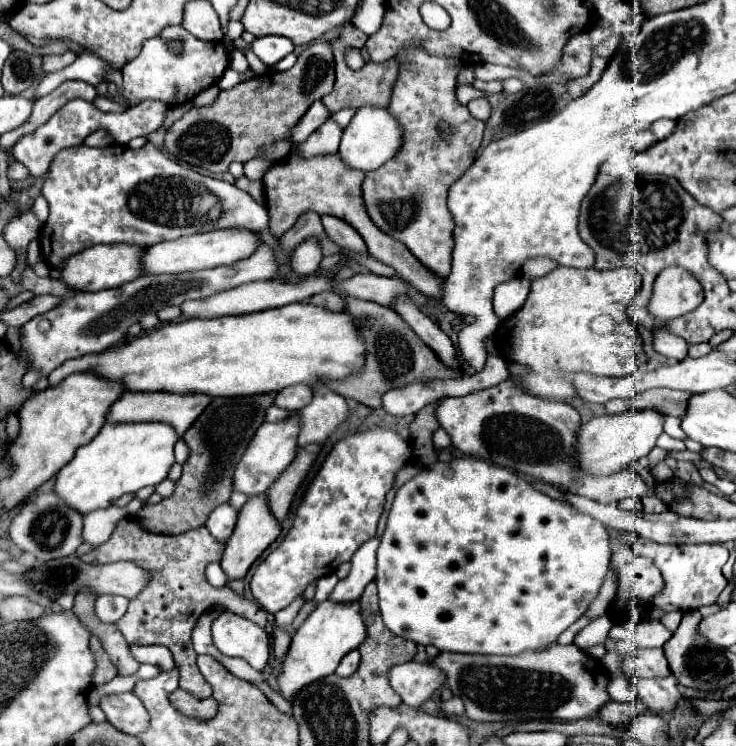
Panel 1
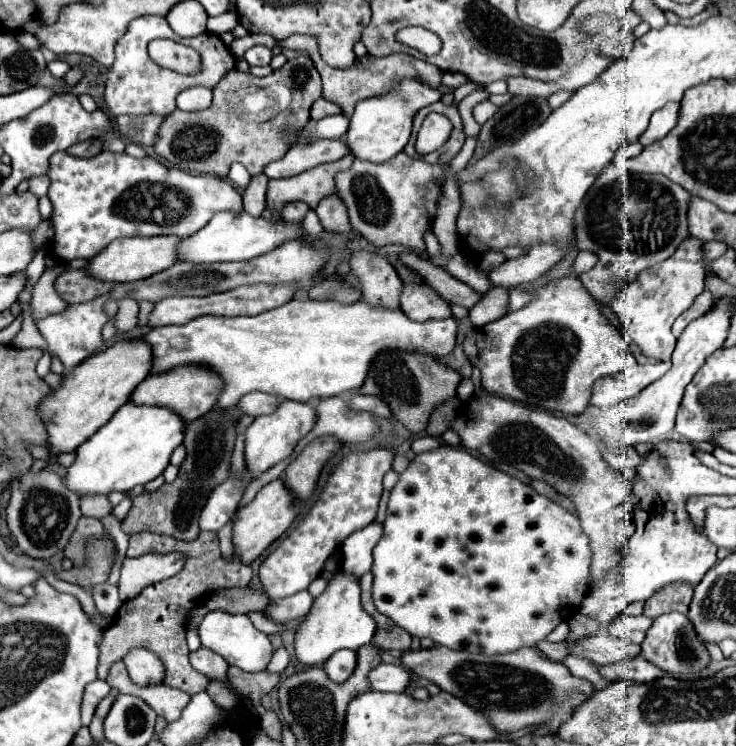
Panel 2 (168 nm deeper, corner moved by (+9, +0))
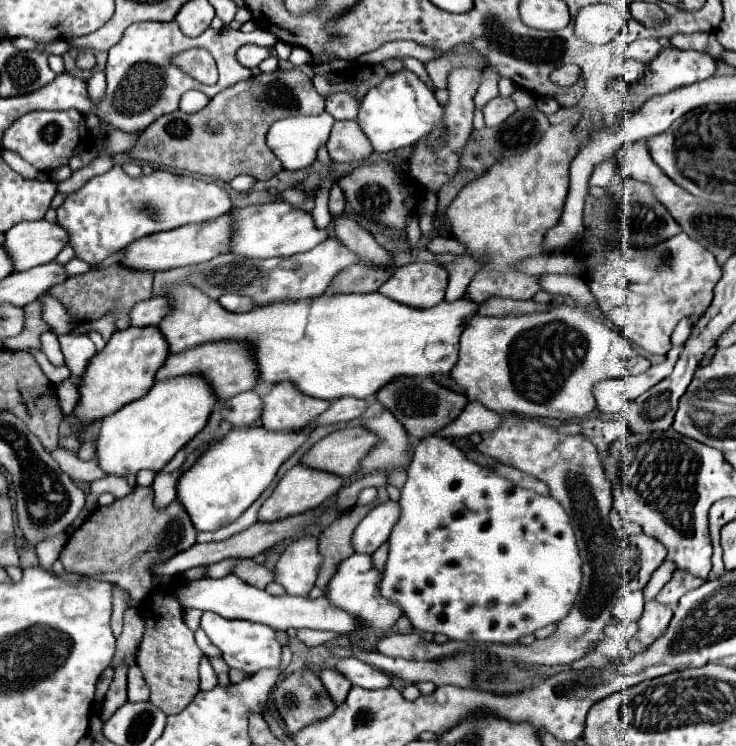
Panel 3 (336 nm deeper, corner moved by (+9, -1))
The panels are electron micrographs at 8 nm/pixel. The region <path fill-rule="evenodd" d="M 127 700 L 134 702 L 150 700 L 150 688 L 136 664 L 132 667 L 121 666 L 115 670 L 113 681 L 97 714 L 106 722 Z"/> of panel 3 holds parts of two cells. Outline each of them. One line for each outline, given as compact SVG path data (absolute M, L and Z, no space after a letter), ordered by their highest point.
M136 664L128 667L127 682L129 701L138 702L150 700L150 688L147 686L142 671L139 670L139 666Z
M121 666L120 669L115 670L113 681L97 711L104 722L109 720L115 711L128 700L127 673L128 667L126 666Z

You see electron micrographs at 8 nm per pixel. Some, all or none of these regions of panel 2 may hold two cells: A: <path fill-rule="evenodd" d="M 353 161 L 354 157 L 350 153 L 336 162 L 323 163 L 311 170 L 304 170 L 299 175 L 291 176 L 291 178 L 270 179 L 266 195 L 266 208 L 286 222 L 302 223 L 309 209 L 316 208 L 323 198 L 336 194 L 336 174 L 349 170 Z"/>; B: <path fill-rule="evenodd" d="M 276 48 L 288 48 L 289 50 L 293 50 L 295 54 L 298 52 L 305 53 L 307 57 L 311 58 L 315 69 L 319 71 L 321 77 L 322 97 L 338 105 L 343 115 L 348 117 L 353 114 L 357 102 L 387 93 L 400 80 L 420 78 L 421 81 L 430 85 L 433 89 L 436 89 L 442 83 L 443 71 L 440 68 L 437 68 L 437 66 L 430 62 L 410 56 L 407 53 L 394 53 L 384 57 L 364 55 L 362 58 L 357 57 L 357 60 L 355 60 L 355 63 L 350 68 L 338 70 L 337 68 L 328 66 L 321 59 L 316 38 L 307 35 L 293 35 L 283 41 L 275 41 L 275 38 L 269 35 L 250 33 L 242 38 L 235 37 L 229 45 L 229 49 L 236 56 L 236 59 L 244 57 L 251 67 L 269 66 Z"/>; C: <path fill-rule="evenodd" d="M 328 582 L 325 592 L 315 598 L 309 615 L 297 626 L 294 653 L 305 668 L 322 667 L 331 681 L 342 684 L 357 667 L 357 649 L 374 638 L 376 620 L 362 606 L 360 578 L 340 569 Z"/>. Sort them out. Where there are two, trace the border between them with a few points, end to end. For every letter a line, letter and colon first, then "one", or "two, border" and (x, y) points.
A: two, border (309, 208), (302, 201), (289, 201), (282, 208), (279, 215)
B: two, border (274, 50), (267, 45), (256, 44), (251, 46), (244, 53), (244, 56)
C: two, border (355, 651), (348, 648), (337, 649), (322, 666)

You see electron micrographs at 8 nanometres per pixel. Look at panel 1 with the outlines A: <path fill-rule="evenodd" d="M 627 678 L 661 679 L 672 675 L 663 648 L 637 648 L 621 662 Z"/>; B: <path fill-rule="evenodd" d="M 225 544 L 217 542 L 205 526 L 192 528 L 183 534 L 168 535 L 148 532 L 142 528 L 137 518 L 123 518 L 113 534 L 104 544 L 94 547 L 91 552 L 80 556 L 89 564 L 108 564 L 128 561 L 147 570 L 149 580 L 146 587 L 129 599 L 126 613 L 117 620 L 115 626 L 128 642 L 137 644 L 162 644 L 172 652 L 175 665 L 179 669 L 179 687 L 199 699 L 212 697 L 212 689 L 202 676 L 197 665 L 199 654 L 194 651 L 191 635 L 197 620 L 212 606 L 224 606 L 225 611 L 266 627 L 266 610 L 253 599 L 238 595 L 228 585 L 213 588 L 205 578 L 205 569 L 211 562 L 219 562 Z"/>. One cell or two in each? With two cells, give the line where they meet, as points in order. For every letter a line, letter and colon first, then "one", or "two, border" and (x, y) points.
A: one
B: one

